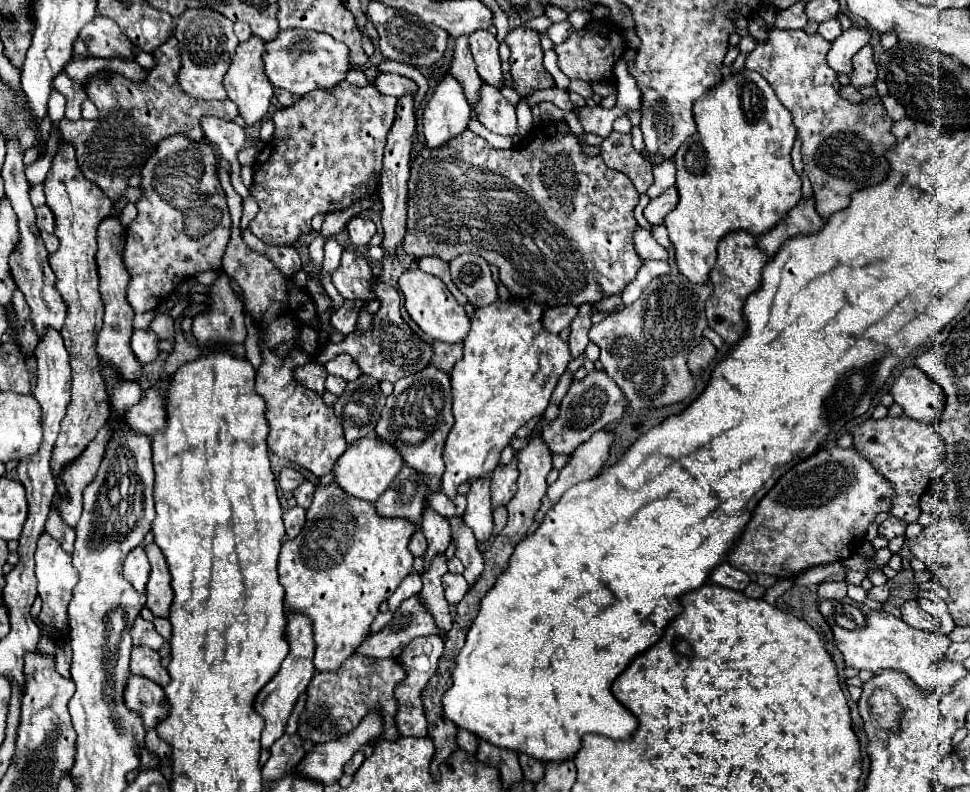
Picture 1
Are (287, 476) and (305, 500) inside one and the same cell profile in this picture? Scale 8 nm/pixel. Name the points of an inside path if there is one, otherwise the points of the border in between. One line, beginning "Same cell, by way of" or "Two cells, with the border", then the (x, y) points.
Two cells, with the border (293, 492), (302, 483), (304, 483), (305, 480)

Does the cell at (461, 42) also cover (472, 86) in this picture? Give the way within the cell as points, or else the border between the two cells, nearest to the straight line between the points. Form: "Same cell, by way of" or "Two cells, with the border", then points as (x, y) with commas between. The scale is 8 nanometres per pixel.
Same cell, by way of (464, 64)

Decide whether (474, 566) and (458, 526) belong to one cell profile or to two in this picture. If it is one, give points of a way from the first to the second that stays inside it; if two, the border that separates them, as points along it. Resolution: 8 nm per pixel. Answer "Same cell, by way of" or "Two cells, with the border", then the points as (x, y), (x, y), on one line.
Same cell, by way of (476, 562)

